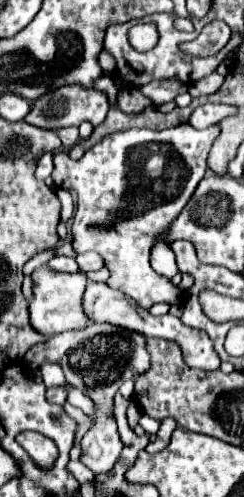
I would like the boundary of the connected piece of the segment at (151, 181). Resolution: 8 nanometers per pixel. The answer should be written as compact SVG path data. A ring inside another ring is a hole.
M180 124L162 132L150 128L130 128L106 136L94 144L80 160L54 154L54 180L58 188L74 188L78 194L72 236L74 250L94 250L106 260L110 270L108 286L124 292L142 308L156 302L176 304L182 290L150 266L150 250L176 220L206 174L206 158L218 126L196 130Z

